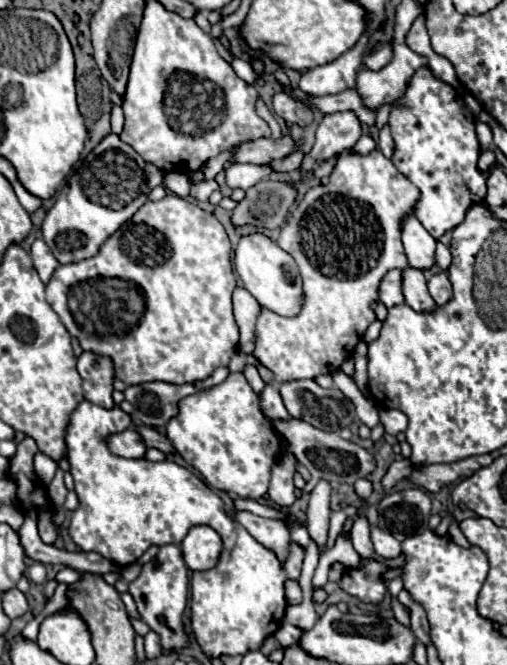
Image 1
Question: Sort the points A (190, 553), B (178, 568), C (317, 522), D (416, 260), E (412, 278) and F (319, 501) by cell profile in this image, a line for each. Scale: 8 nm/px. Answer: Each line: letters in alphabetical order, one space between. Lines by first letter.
A
B
C F
D
E

